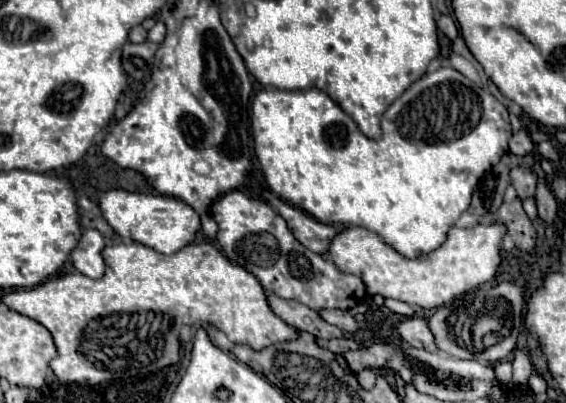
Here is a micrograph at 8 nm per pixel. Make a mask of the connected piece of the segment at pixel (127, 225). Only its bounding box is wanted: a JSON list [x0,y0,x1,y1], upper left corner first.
[99,190,201,254]

